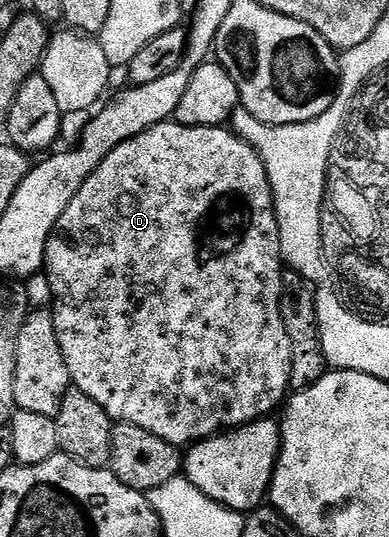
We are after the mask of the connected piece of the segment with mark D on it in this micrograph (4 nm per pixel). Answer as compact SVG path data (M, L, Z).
M169 120L160 122L154 128L118 144L118 148L114 148L114 152L110 152L110 156L106 156L106 160L102 160L102 164L98 164L96 171L84 181L82 188L78 188L78 196L74 196L66 212L62 212L44 253L43 273L48 274L48 290L52 293L50 309L54 316L54 328L58 332L58 344L62 348L62 356L66 356L66 368L70 368L73 387L86 392L90 400L95 400L102 408L106 408L113 423L125 422L134 424L138 428L146 428L146 432L154 432L154 436L162 436L162 440L181 448L187 448L193 442L203 442L206 438L213 438L215 434L242 426L246 422L257 422L260 418L269 417L273 412L281 409L282 403L290 394L290 368L292 367L290 336L286 336L286 324L282 324L282 312L280 311L285 269L286 263L280 256L280 229L276 219L276 202L272 198L272 185L268 182L268 173L264 167L263 158L249 142L243 142L231 129L224 126L184 126L178 121Z

